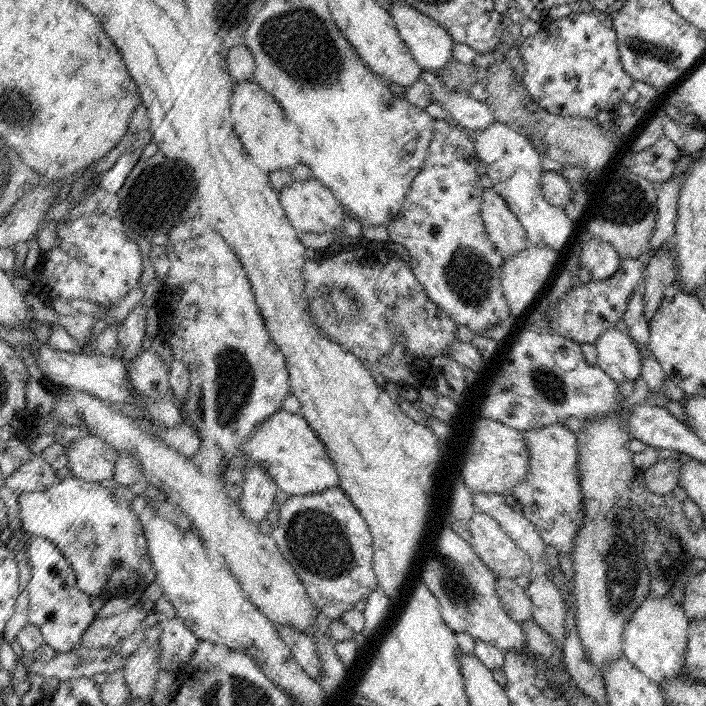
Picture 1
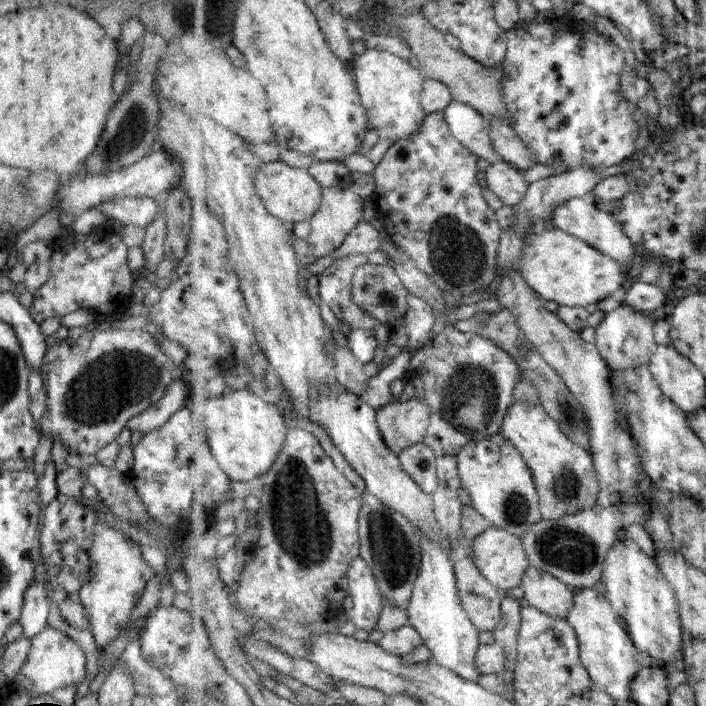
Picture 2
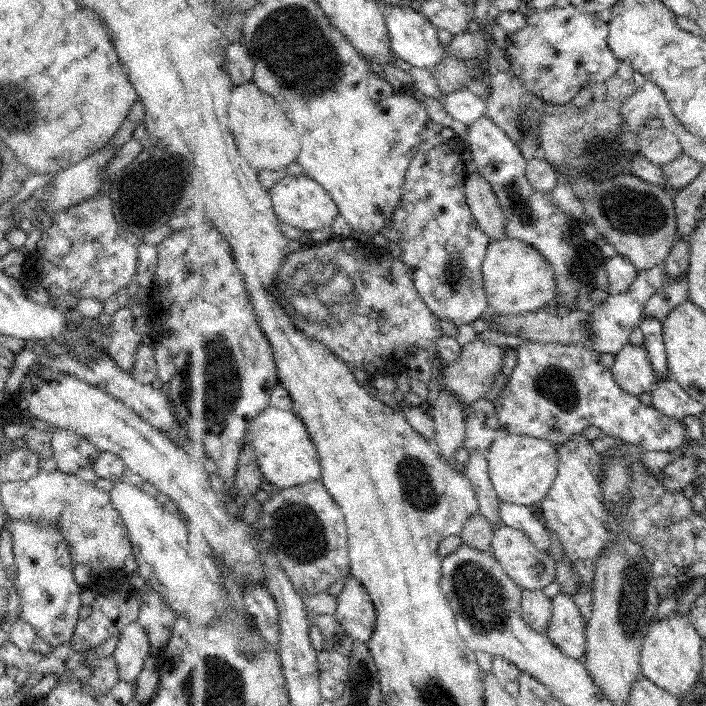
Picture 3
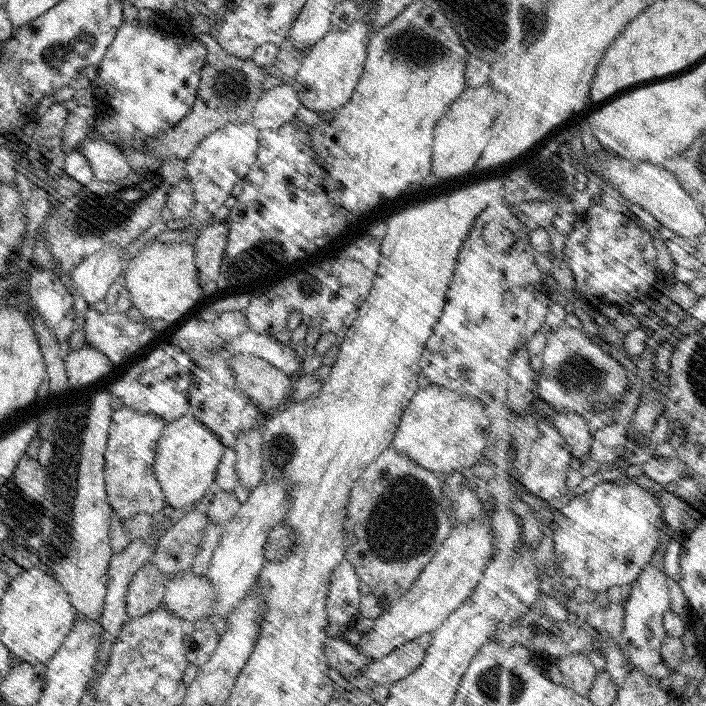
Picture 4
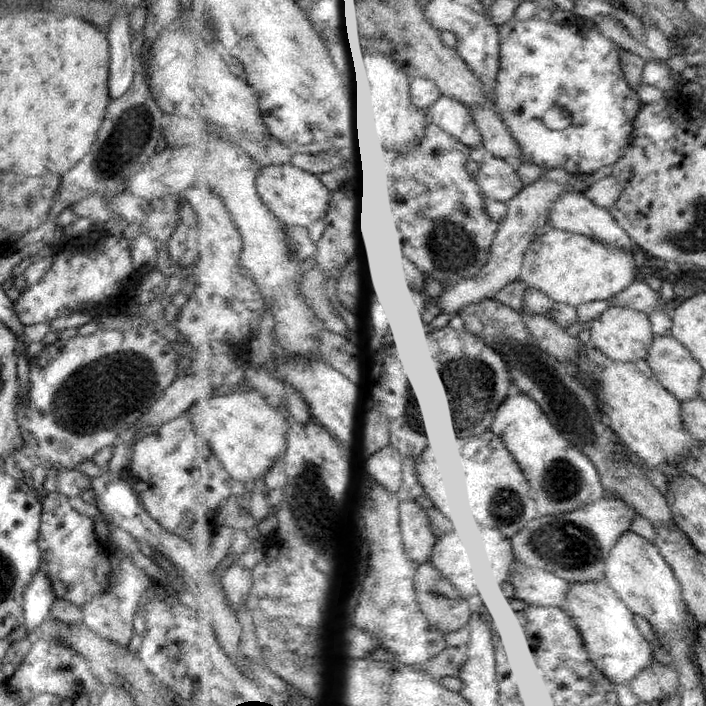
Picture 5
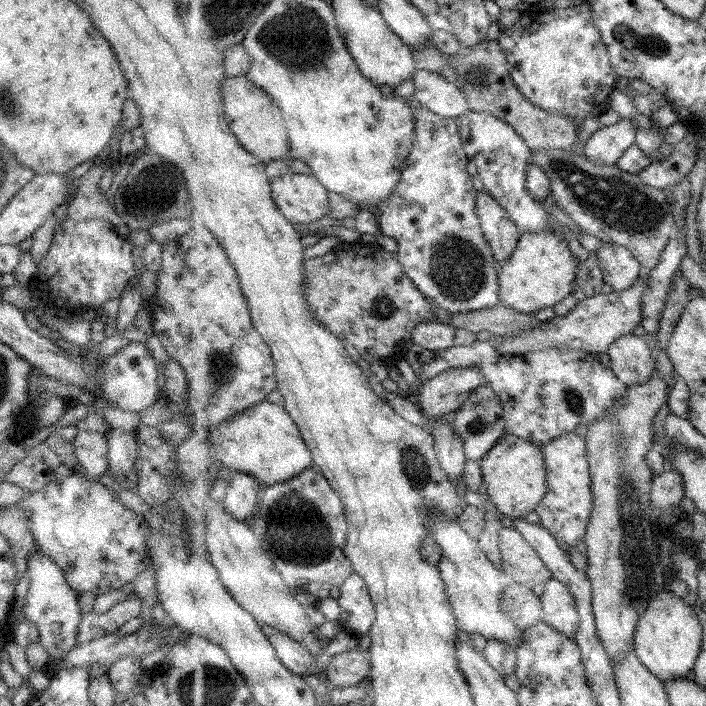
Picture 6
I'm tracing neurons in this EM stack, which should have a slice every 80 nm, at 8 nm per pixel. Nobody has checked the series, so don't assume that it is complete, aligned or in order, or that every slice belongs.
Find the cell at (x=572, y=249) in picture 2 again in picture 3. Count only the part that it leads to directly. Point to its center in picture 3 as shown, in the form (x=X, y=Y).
(x=519, y=281)

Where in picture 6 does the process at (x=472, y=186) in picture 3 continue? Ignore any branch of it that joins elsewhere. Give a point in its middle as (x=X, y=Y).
(x=503, y=233)

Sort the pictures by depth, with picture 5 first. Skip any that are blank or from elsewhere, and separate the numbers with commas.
5, 2, 4, 6, 1, 3

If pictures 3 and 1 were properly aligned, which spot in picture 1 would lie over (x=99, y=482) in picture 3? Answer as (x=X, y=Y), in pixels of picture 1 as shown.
(x=111, y=489)

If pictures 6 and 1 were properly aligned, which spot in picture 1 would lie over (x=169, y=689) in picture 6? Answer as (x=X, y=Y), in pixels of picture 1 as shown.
(x=190, y=701)

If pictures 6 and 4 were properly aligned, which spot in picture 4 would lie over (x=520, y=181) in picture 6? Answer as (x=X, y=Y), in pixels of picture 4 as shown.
(x=192, y=194)

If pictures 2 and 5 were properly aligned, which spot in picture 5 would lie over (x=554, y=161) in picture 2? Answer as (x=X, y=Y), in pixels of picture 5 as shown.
(x=555, y=157)

